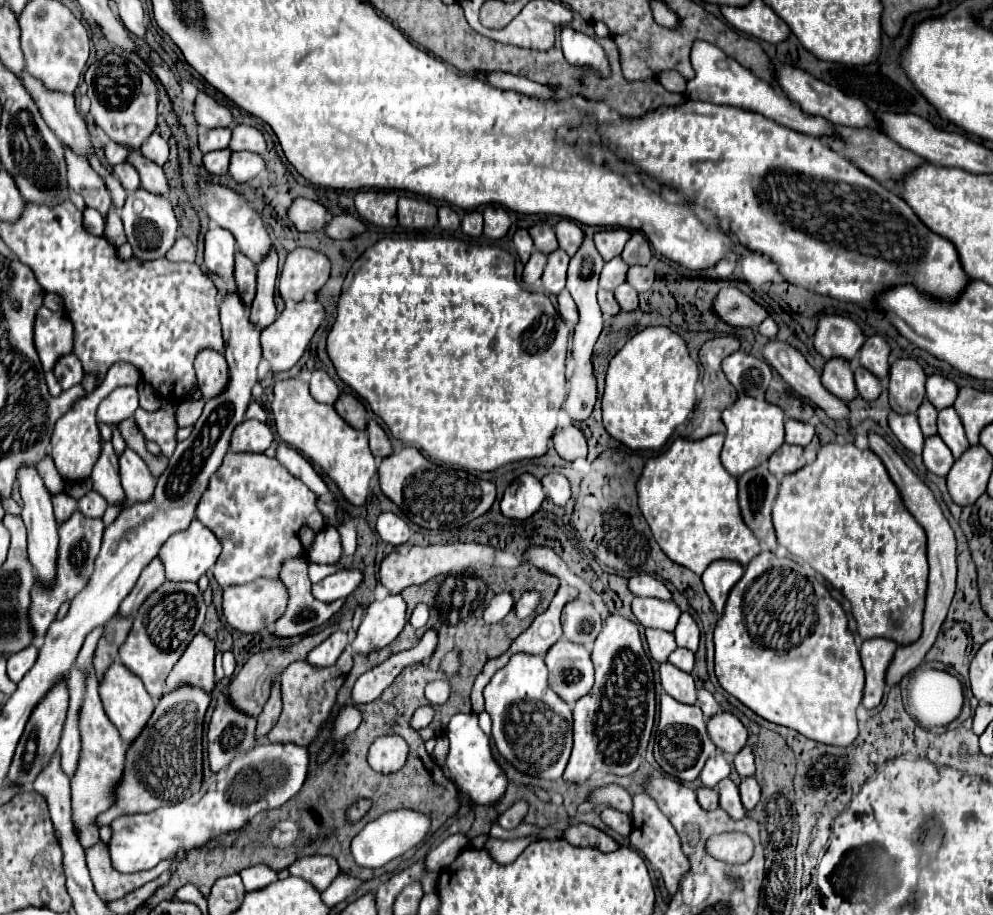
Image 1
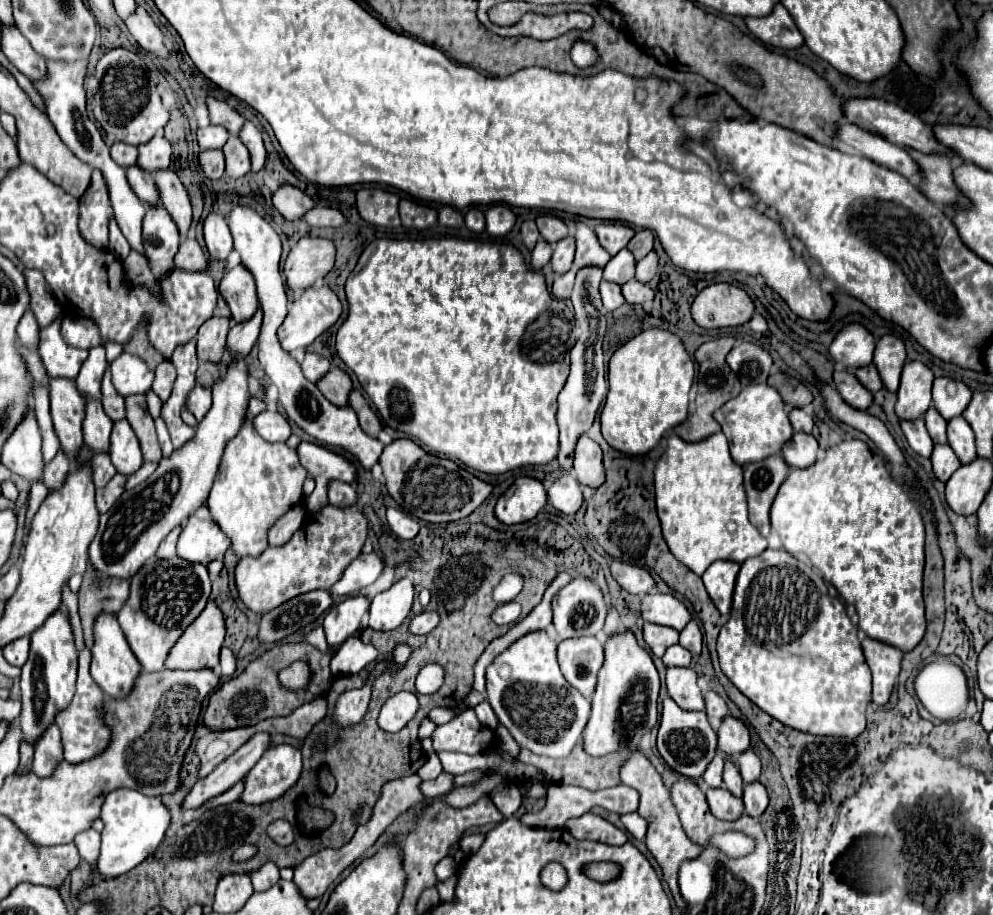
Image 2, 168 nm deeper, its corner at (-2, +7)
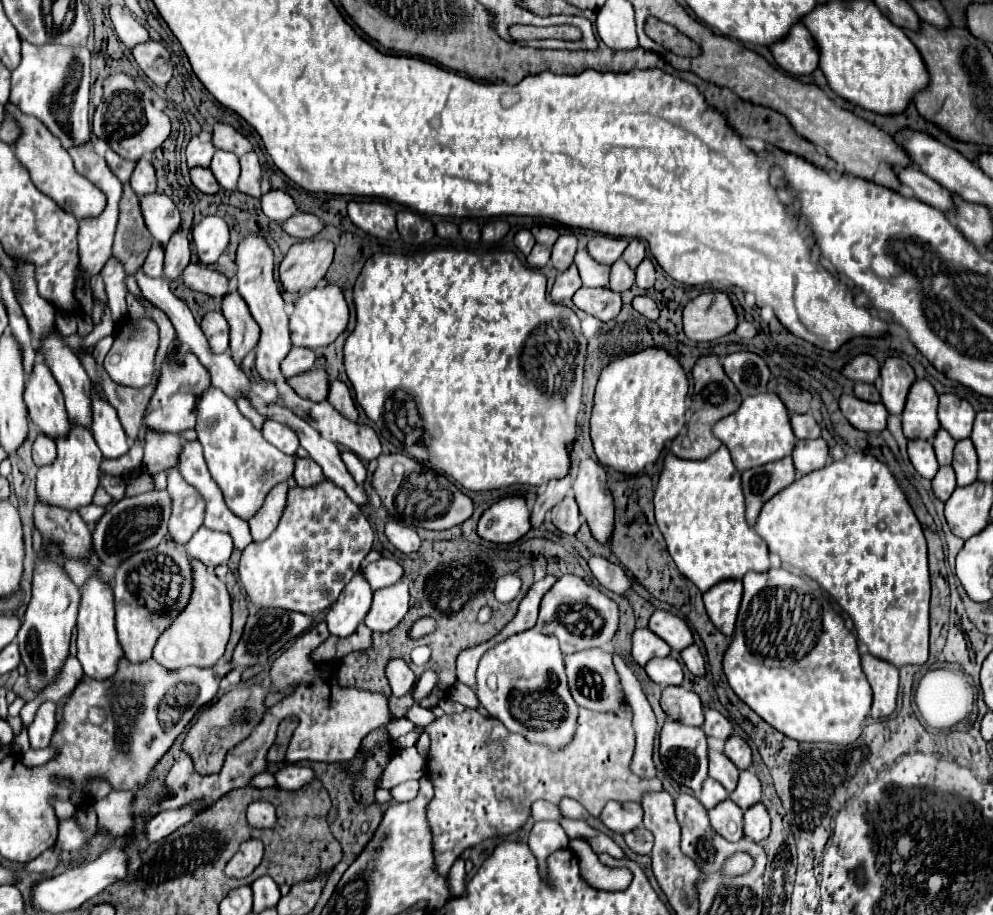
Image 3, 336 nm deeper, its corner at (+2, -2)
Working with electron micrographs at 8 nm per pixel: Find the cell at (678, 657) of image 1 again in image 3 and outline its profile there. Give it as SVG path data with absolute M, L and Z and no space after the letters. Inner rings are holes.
M673 657L651 659L645 665L645 671L655 683L659 683L663 687L667 687L667 685L681 685L681 681L683 681L683 669L681 669L679 661L673 659Z

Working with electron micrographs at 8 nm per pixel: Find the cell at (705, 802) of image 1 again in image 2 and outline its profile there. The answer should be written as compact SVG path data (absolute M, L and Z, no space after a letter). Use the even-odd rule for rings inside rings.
M709 788L707 802L713 816L717 816L719 820L737 820L743 814L743 800L733 798L733 794L729 794L729 790L725 788Z

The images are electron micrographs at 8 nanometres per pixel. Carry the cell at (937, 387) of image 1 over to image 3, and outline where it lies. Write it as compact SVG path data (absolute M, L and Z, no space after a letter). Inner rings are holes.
M943 393L939 395L937 417L939 417L941 427L945 427L949 435L953 435L955 441L959 441L959 439L969 437L969 431L973 427L975 409L971 407L969 401L957 397L955 393Z

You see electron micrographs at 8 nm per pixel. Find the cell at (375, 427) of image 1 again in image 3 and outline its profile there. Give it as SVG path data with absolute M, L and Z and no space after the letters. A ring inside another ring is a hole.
M331 381L331 391L329 391L329 403L343 415L347 417L349 421L357 423L359 421L359 413L357 413L357 407L351 399L351 391L349 387L343 383L343 381Z

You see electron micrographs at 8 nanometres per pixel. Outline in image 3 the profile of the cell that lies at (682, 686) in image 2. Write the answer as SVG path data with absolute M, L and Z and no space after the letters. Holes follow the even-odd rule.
M669 685L661 695L663 711L683 725L703 725L703 705L695 691L679 685Z

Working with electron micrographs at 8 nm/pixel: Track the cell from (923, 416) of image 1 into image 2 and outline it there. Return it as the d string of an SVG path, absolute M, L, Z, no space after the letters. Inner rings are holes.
M935 408L927 410L925 424L935 444L947 444L947 420L941 418L941 414Z

